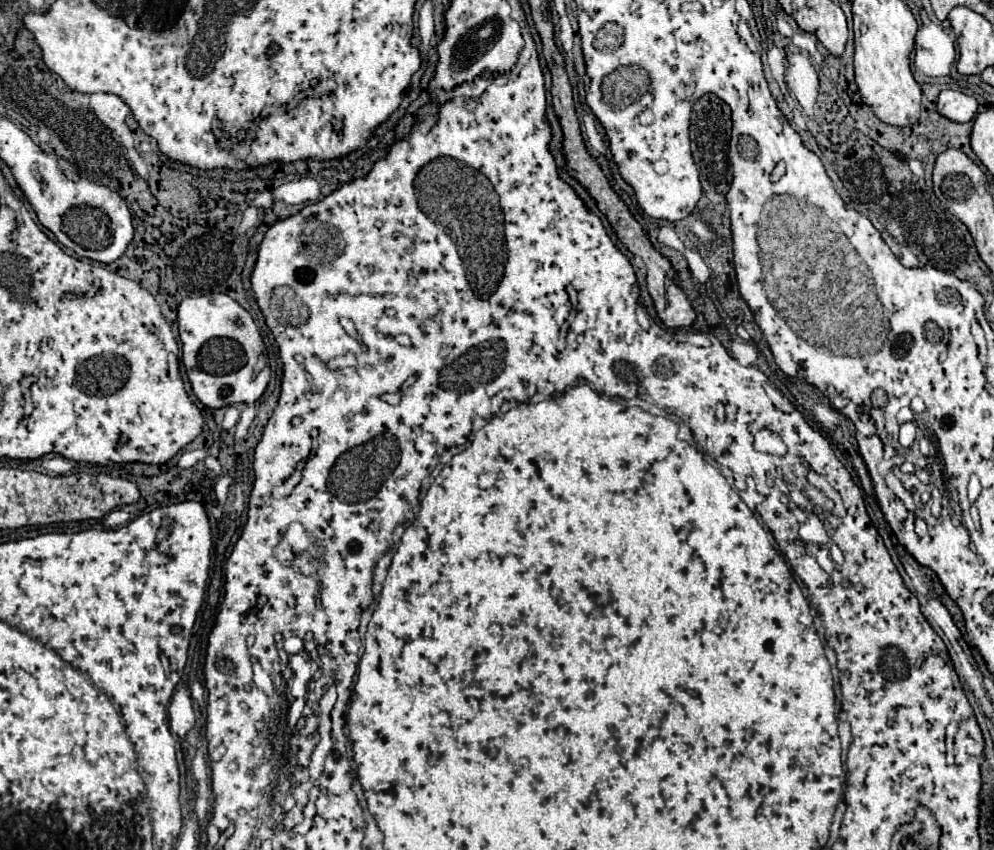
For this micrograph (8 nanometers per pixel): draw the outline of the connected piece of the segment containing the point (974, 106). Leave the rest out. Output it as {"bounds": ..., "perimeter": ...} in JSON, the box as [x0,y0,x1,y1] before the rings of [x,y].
{"bounds":[938,90,978,122],"perimeter":[[[942,90],[938,96],[938,110],[952,122],[970,122],[978,112],[978,102],[970,94]]]}

